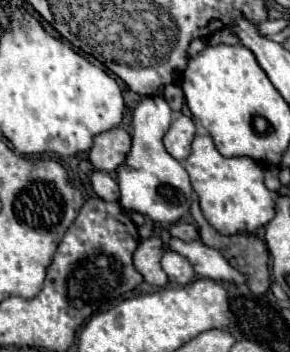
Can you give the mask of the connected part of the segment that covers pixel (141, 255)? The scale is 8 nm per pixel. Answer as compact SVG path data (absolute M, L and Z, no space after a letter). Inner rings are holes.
M150 237L140 241L138 249L134 251L134 267L136 271L144 277L146 283L156 285L156 287L164 287L168 283L166 273L160 267L160 259L162 259L162 241L158 237Z

